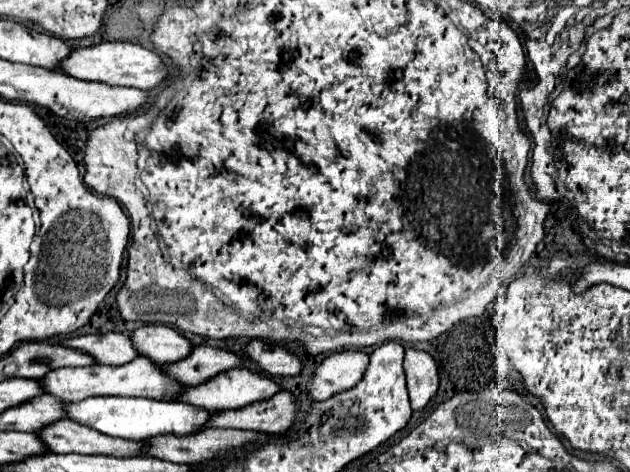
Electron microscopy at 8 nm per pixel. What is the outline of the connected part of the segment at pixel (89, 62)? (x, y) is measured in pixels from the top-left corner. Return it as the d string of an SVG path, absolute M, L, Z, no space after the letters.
M100 42L94 46L78 48L62 62L60 70L82 80L98 80L112 86L134 86L142 90L152 90L170 76L168 66L154 50L132 42Z

